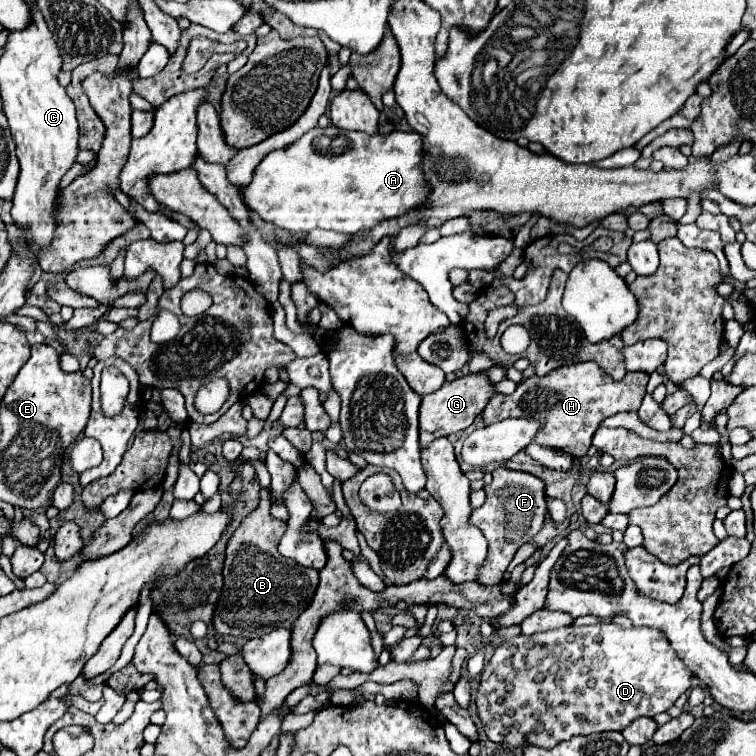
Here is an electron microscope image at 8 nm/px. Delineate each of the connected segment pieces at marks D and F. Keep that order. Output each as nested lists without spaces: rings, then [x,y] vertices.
[[[597,623],[597,625],[589,625],[589,627],[561,627],[561,629],[555,629],[555,631],[545,631],[545,633],[535,633],[535,635],[519,635],[519,637],[511,637],[507,641],[503,641],[491,661],[485,665],[485,669],[481,671],[481,677],[479,677],[479,691],[477,691],[477,711],[479,711],[479,717],[481,717],[481,723],[485,725],[485,733],[491,741],[495,743],[509,743],[509,745],[525,745],[525,743],[531,743],[531,745],[539,745],[539,747],[545,747],[549,749],[551,745],[557,745],[559,741],[565,741],[565,739],[571,739],[573,735],[587,735],[587,733],[599,733],[599,731],[623,731],[633,719],[637,717],[655,717],[657,713],[663,713],[667,711],[675,699],[679,695],[683,695],[689,687],[691,687],[691,681],[693,681],[693,671],[687,669],[687,665],[683,661],[679,661],[677,653],[671,649],[671,643],[667,641],[665,633],[659,631],[659,629],[651,629],[651,627],[629,627],[629,629],[623,629],[619,625],[613,625],[613,623]]]
[[[497,467],[493,471],[493,481],[485,487],[487,499],[483,507],[471,513],[471,523],[477,525],[485,539],[489,541],[489,555],[479,571],[479,581],[487,585],[497,585],[503,581],[503,571],[511,563],[515,551],[529,543],[543,527],[547,507],[545,507],[545,483],[531,473],[513,471],[507,467]]]

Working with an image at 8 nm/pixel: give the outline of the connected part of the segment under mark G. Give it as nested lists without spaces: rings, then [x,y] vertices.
[[[487,371],[469,373],[469,375],[457,377],[453,381],[445,381],[443,387],[439,387],[437,391],[425,395],[423,401],[421,401],[421,409],[419,409],[421,447],[429,445],[437,437],[451,435],[451,433],[467,429],[475,421],[475,417],[483,411],[483,407],[489,403],[489,399],[493,395],[495,395],[495,385],[491,383]]]

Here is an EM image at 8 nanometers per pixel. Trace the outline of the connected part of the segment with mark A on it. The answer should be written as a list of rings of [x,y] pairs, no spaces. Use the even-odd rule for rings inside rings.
[[[331,125],[325,129],[315,127],[289,147],[271,151],[255,169],[251,185],[245,187],[243,201],[263,219],[273,221],[277,227],[297,235],[309,233],[315,227],[337,233],[359,233],[417,209],[429,197],[429,193],[431,187],[423,175],[423,137],[419,133],[391,131],[387,135],[367,135],[363,131],[343,131]],[[335,137],[345,137],[347,141],[347,149],[339,155],[335,155],[331,149],[331,141]]]

